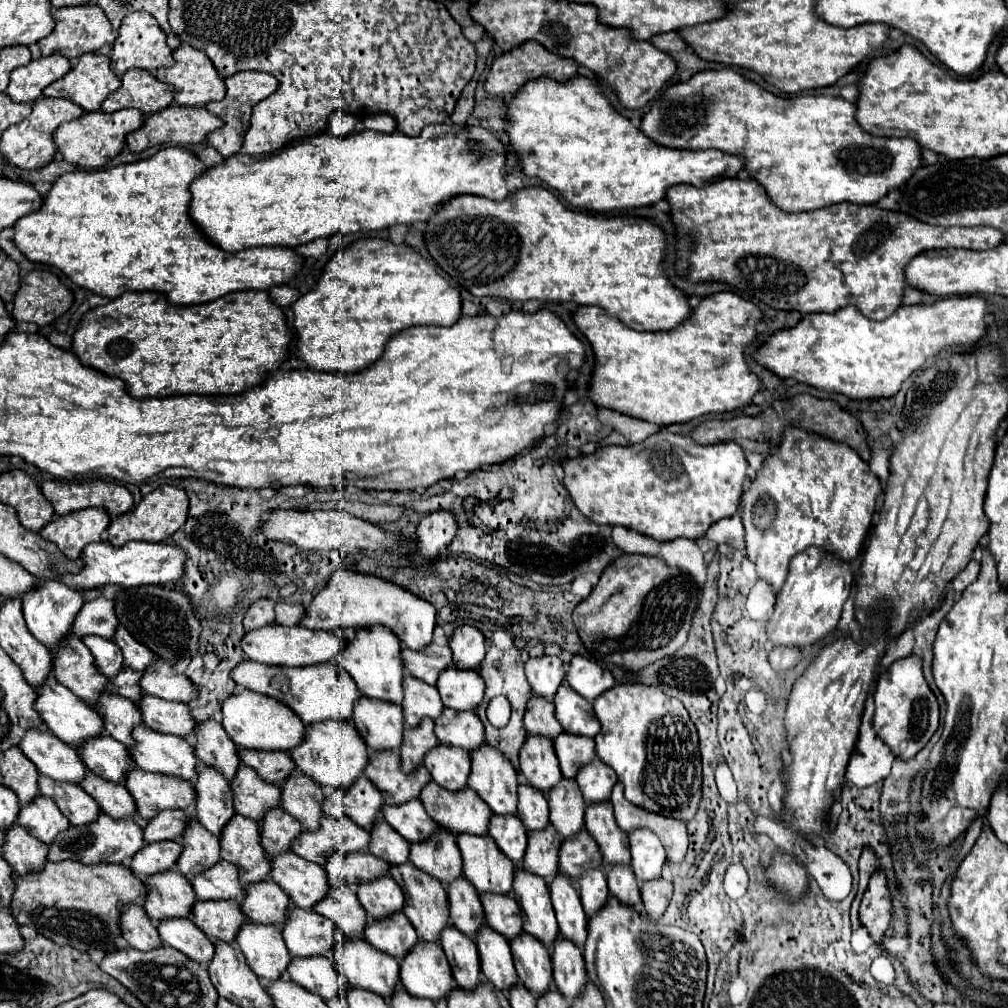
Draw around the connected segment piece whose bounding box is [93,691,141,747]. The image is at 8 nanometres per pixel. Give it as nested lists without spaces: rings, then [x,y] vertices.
[[[103,691],[99,697],[101,697],[99,703],[95,703],[93,707],[103,717],[105,733],[121,741],[125,747],[135,745],[131,729],[141,723],[137,705],[133,701],[127,701],[125,697],[115,697],[113,693],[107,691]]]

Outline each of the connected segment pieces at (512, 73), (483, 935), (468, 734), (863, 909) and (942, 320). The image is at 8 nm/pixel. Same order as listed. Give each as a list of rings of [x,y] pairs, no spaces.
[[[525,41],[521,47],[515,47],[513,51],[507,51],[499,57],[495,57],[493,65],[491,65],[491,71],[487,75],[487,81],[485,81],[485,89],[491,93],[491,95],[499,95],[499,97],[505,97],[507,93],[513,95],[517,93],[523,83],[527,83],[529,79],[537,79],[537,77],[543,77],[543,73],[555,81],[565,81],[569,77],[573,77],[579,69],[579,63],[577,61],[571,61],[571,59],[563,59],[559,57],[557,53],[551,53],[547,51],[543,45],[539,45],[537,41]]]
[[[483,925],[477,933],[477,951],[481,959],[481,971],[497,989],[507,991],[509,987],[517,985],[517,971],[513,967],[513,955],[509,949],[509,941],[505,937],[499,937],[495,929],[489,925]]]
[[[445,707],[441,717],[435,719],[435,735],[439,743],[463,747],[465,751],[473,751],[485,743],[483,723],[475,711],[455,713]]]
[[[875,869],[859,907],[861,925],[869,929],[869,935],[873,939],[881,939],[891,925],[891,915],[893,915],[891,901],[893,899],[887,887],[887,875],[881,869]]]
[[[977,295],[971,297],[945,297],[933,303],[919,303],[909,307],[899,307],[885,321],[871,321],[861,315],[855,307],[843,307],[835,313],[811,313],[805,315],[795,327],[775,331],[755,353],[753,359],[775,373],[781,379],[797,379],[815,389],[843,393],[851,399],[879,399],[893,397],[901,383],[919,369],[927,357],[937,355],[939,351],[953,345],[973,345],[985,333],[985,315],[991,313],[991,307]]]

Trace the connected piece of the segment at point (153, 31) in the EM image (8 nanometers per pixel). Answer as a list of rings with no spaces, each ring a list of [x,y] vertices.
[[[133,11],[123,19],[123,25],[119,27],[111,55],[111,69],[121,77],[131,67],[139,67],[145,71],[155,71],[157,67],[171,67],[173,65],[171,53],[173,51],[167,45],[167,35],[161,31],[155,17],[151,17],[147,11]]]

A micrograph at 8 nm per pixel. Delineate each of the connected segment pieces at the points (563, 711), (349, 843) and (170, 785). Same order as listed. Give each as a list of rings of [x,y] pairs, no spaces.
[[[567,683],[559,687],[555,707],[557,719],[565,731],[585,737],[595,737],[599,733],[599,719],[593,713],[593,705],[583,701],[583,697],[579,697],[579,693],[575,693]]]
[[[323,815],[317,831],[301,833],[293,843],[291,851],[303,859],[325,865],[327,855],[335,851],[367,851],[369,833],[359,829],[349,817]]]
[[[139,767],[129,769],[125,787],[133,795],[137,813],[151,819],[163,809],[185,809],[195,799],[195,789],[181,777],[167,777],[159,773],[147,773]]]

